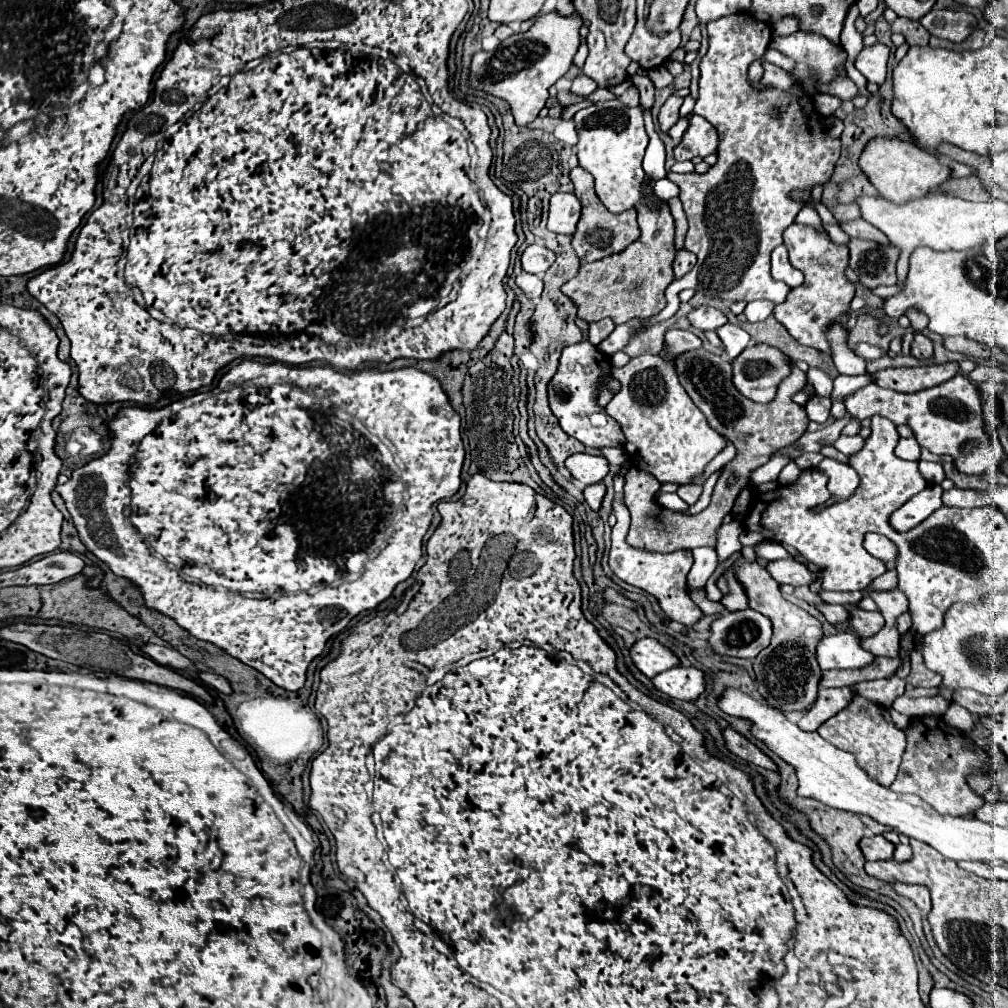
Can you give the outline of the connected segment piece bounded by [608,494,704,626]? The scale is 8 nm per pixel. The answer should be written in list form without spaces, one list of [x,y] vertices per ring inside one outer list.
[[[618,494],[614,500],[614,514],[616,514],[618,522],[612,528],[612,548],[610,548],[610,562],[608,562],[612,572],[620,580],[624,580],[636,588],[642,588],[648,594],[654,594],[660,602],[660,608],[668,614],[670,620],[676,620],[676,622],[686,624],[686,626],[694,626],[704,616],[704,612],[690,600],[690,596],[686,592],[686,576],[688,576],[688,570],[692,566],[692,552],[690,550],[676,550],[670,554],[658,554],[658,552],[646,552],[646,550],[636,550],[636,548],[628,546],[626,544],[626,530],[629,530],[631,523],[628,511],[624,500],[622,500],[622,494]]]

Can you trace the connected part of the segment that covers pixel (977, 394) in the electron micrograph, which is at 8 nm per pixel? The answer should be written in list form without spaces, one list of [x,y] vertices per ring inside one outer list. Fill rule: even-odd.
[[[956,374],[954,378],[950,378],[940,386],[920,390],[918,394],[916,392],[900,394],[894,390],[884,390],[874,382],[870,382],[868,386],[864,386],[862,390],[858,390],[854,396],[846,400],[846,410],[858,420],[880,414],[890,422],[894,422],[896,426],[900,424],[910,426],[920,446],[928,448],[932,454],[938,456],[950,454],[956,460],[958,470],[966,474],[982,474],[988,468],[994,468],[1006,460],[1006,452],[1002,450],[1002,446],[998,446],[992,434],[986,434],[986,412],[982,406],[982,392],[970,378],[962,374]],[[966,440],[974,440],[980,446],[974,448],[970,456],[960,456],[960,446]]]

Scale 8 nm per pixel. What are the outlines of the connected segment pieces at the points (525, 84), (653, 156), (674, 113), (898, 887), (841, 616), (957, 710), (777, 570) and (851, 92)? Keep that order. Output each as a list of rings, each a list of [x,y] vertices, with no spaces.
[[[556,10],[538,16],[530,30],[512,34],[498,46],[498,62],[502,64],[496,64],[496,50],[474,54],[470,64],[470,88],[504,98],[512,108],[516,124],[530,124],[546,106],[548,88],[572,66],[572,58],[580,46],[580,26],[582,16],[576,10],[570,16],[562,16]]]
[[[640,106],[640,108],[642,108],[642,114],[644,114],[646,132],[650,136],[650,144],[648,144],[648,150],[646,150],[646,156],[644,156],[644,170],[646,170],[646,176],[650,180],[660,180],[660,178],[666,176],[666,170],[664,170],[664,144],[662,144],[660,136],[654,130],[650,112],[644,110],[644,106]]]
[[[670,96],[664,104],[662,104],[662,108],[660,108],[660,114],[658,114],[658,122],[660,122],[660,130],[662,132],[668,132],[674,124],[676,124],[676,120],[678,120],[678,108],[680,108],[680,104],[682,104],[682,98],[680,96]]]
[[[894,882],[894,890],[910,898],[920,910],[930,910],[930,892],[926,890],[926,886],[906,886],[906,882]]]
[[[820,604],[818,610],[826,616],[826,620],[828,620],[834,628],[838,628],[838,626],[844,624],[844,622],[848,622],[848,618],[850,618],[850,614],[848,614],[848,610],[846,610],[844,606],[836,606],[836,604]]]
[[[952,704],[948,708],[948,712],[942,716],[950,726],[962,730],[962,732],[972,732],[976,726],[976,716],[972,712],[968,712],[966,708],[962,708],[960,704]]]
[[[774,560],[766,566],[770,576],[780,584],[792,586],[812,586],[818,578],[816,574],[802,562],[796,560]]]
[[[842,76],[842,78],[836,78],[830,86],[820,86],[818,92],[828,92],[828,94],[834,94],[838,96],[840,100],[852,100],[858,96],[858,88],[854,86],[854,82],[848,78],[848,76]]]

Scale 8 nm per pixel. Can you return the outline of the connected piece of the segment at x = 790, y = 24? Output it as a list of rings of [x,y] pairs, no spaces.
[[[782,18],[774,24],[774,34],[776,36],[788,36],[788,34],[794,34],[798,30],[800,22],[796,18]]]

